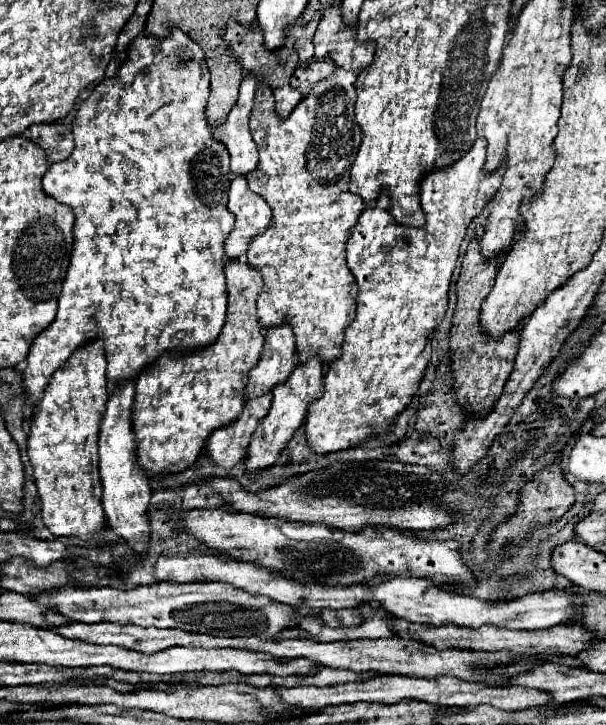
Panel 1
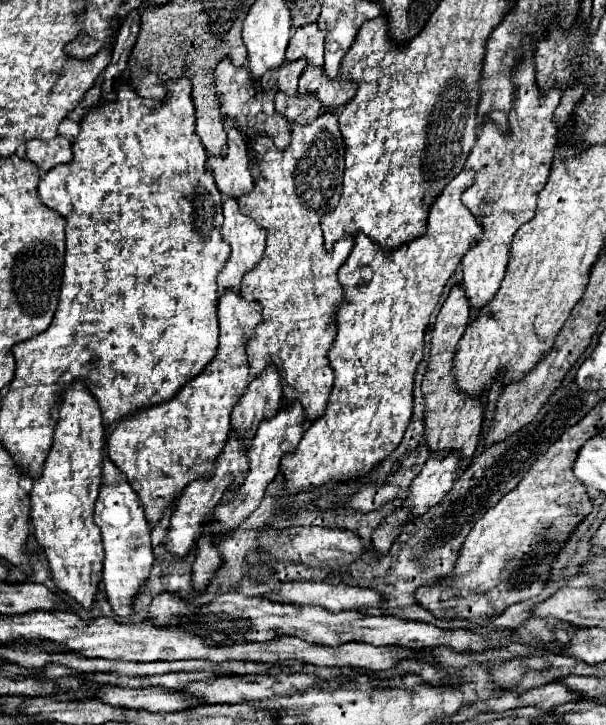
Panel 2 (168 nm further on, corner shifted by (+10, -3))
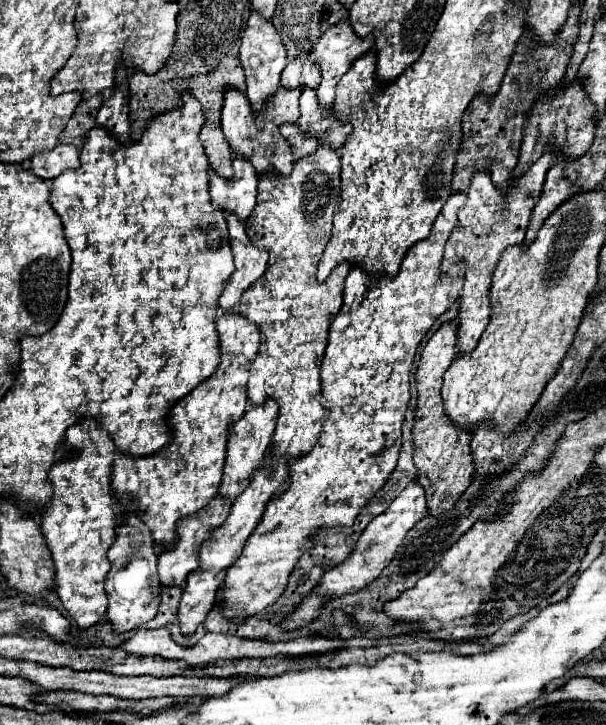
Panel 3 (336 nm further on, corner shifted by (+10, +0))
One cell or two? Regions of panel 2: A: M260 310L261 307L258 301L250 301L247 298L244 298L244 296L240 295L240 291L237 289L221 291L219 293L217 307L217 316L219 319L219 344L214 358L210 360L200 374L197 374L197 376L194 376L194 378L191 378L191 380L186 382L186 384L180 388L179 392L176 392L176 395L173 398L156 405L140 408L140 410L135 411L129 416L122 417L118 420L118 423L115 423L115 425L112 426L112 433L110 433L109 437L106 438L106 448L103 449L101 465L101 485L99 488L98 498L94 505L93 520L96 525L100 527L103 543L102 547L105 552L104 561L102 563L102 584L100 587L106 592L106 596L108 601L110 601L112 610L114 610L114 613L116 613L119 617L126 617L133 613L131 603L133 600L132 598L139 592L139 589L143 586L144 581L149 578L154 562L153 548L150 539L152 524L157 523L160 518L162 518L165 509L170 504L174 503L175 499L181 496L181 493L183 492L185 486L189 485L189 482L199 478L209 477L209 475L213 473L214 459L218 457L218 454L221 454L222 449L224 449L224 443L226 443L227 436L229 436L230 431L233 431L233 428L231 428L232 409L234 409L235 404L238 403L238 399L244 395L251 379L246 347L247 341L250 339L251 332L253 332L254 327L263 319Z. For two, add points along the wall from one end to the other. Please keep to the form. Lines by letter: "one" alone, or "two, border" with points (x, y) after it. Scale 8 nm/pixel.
A: two, border (106, 448), (107, 457), (126, 476), (130, 487), (142, 504), (145, 518), (151, 524)

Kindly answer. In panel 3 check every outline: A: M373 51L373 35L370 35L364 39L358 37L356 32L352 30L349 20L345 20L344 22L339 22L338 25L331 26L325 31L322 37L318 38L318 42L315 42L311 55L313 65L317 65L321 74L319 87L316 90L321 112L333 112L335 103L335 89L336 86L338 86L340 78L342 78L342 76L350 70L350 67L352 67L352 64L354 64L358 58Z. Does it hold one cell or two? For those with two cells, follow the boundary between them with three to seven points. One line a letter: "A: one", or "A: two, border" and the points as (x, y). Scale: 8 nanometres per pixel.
A: one

